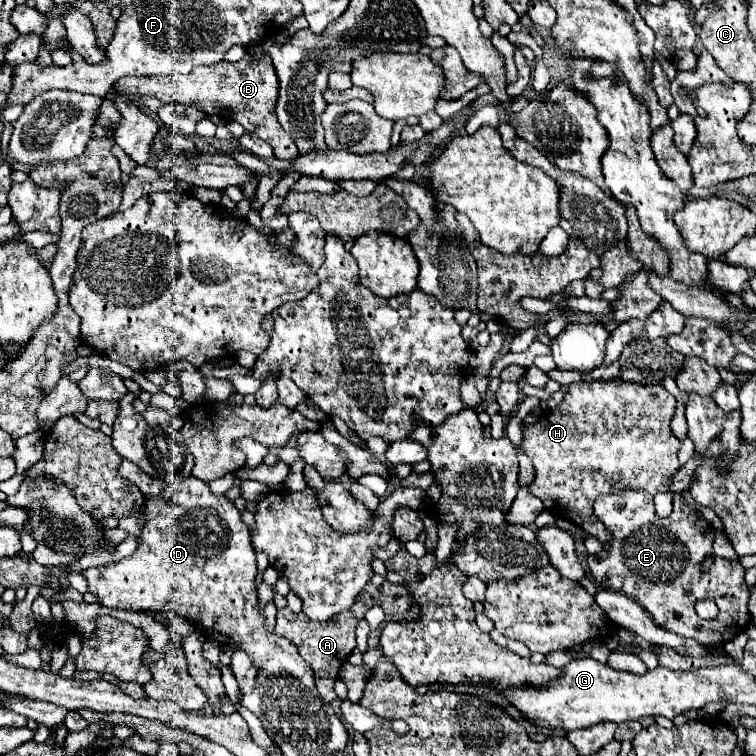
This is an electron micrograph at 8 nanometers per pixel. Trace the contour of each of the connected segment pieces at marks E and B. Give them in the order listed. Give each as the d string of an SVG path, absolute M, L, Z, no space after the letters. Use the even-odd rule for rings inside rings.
M624 489L610 495L600 495L594 503L594 513L612 529L612 549L602 549L588 557L588 571L594 583L614 593L624 593L642 605L644 611L666 631L682 637L694 637L702 645L724 645L750 625L750 591L744 583L744 567L738 561L714 557L708 573L700 571L700 561L712 555L714 527L698 511L678 499L670 517L660 519L654 513L650 493L642 489ZM712 597L720 609L714 621L700 619L694 611L696 599Z
M244 55L236 63L228 61L218 61L214 65L202 65L192 69L188 75L150 75L150 77L124 77L116 81L114 85L120 89L120 93L126 95L152 95L158 97L166 103L184 103L200 109L206 115L216 115L220 119L228 121L238 121L246 133L260 137L274 149L274 157L292 161L300 153L294 145L294 141L284 135L284 129L278 123L276 117L276 101L278 101L278 89L280 81L276 75L276 69L272 65L272 59L268 55L264 57L252 57Z

